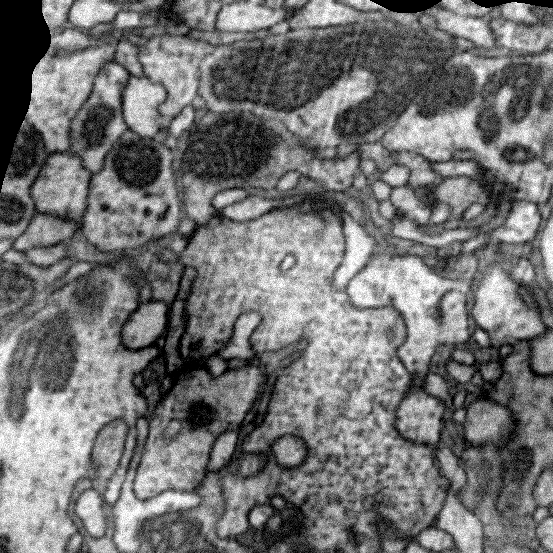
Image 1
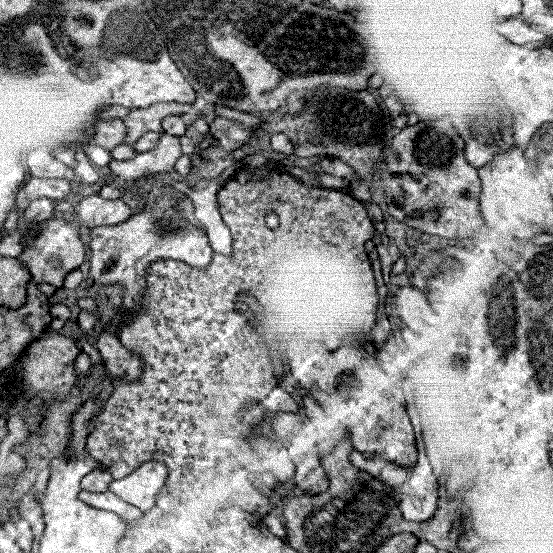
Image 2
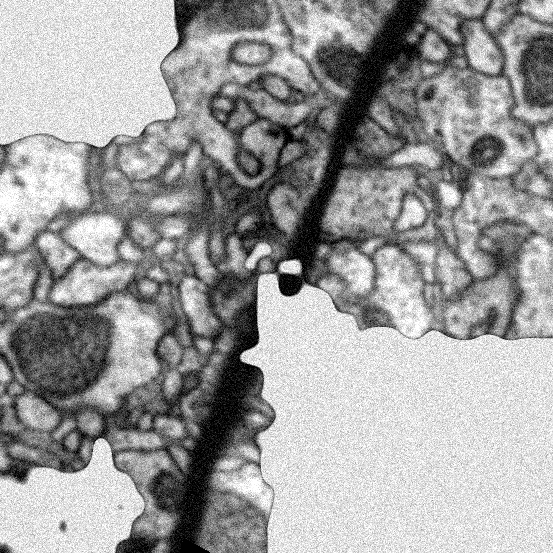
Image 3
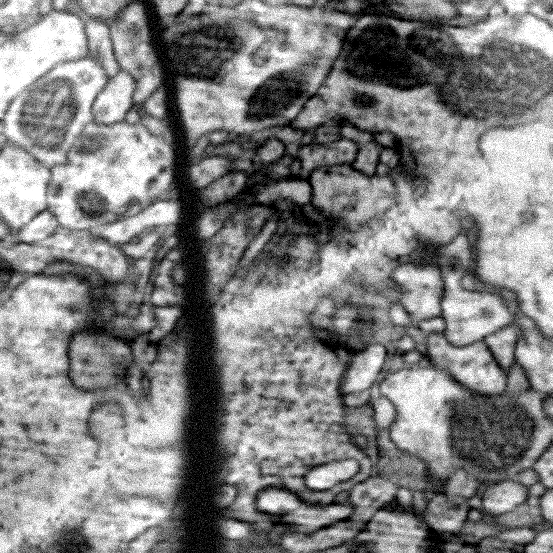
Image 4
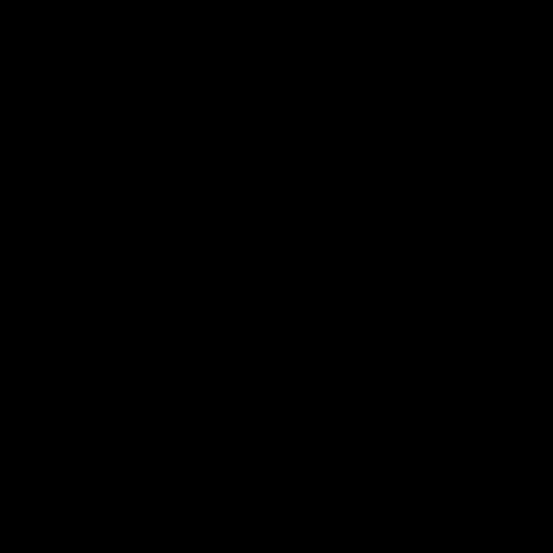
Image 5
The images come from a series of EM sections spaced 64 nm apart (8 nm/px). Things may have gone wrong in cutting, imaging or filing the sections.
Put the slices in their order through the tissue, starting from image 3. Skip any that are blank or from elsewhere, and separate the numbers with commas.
3, 4, 2, 1

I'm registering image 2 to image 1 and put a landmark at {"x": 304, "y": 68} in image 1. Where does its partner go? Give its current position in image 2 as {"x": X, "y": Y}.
{"x": 280, "y": 30}

